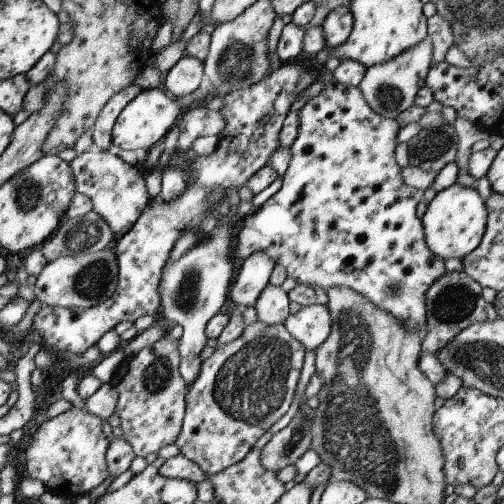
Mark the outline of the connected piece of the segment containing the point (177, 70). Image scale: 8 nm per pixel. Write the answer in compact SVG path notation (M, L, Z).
M183 55L163 74L161 88L171 97L181 98L205 85L202 61Z

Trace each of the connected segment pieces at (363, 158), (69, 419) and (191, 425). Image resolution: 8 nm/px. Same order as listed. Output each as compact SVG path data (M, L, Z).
M325 84L323 90L309 98L305 105L297 112L297 136L289 146L291 158L289 159L287 168L281 178L281 188L271 198L268 198L263 204L252 214L247 214L243 219L243 226L237 234L237 243L234 248L234 257L237 259L244 259L251 256L253 252L263 252L267 258L273 260L273 264L283 266L286 278L291 278L299 284L307 286L316 286L327 291L331 287L345 287L354 290L361 294L363 298L367 298L373 306L377 306L379 310L389 312L393 318L397 318L405 330L417 330L418 334L422 336L425 332L426 316L425 316L425 292L435 282L436 278L441 278L445 274L443 268L443 259L439 256L433 256L431 251L427 248L424 239L423 227L421 219L417 218L415 214L415 206L422 200L422 190L405 186L401 180L401 167L395 162L393 150L395 150L395 138L397 138L397 122L395 119L383 118L376 112L373 112L357 87L350 87L339 84Z
M71 408L43 421L23 452L26 476L39 480L45 489L65 498L84 496L107 478L105 452L109 444L103 436L104 419L91 416L87 409Z
M257 321L246 325L233 342L213 349L213 354L201 361L199 374L184 396L184 417L174 442L179 453L199 466L207 476L239 462L252 449L255 440L287 412L291 400L295 398L304 351L282 324L265 326Z

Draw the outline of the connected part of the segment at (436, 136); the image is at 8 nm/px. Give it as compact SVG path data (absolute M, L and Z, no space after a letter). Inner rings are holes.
M453 125L422 128L407 142L409 165L425 172L439 172L443 166L455 162L457 136Z

